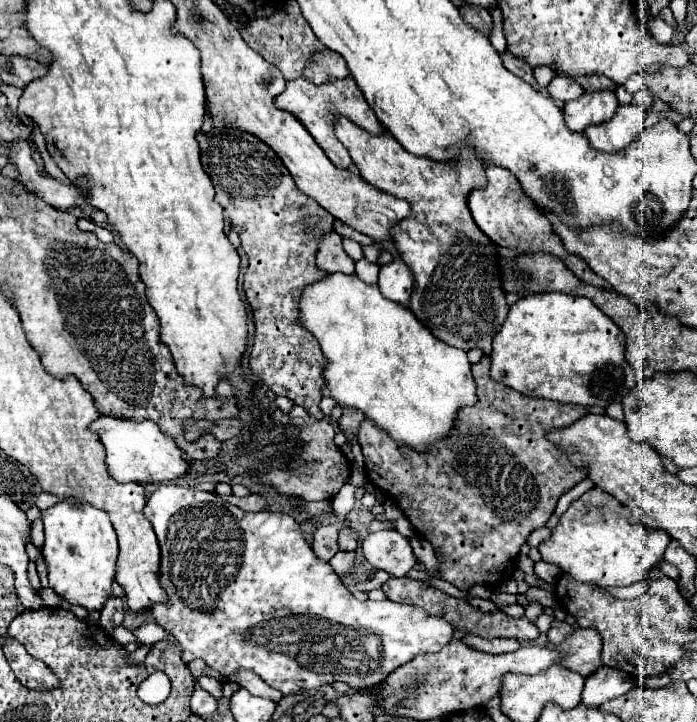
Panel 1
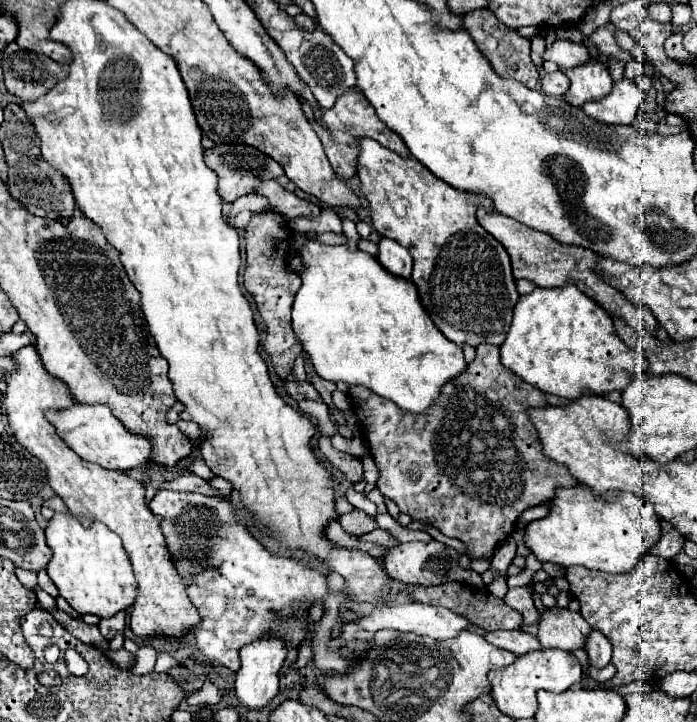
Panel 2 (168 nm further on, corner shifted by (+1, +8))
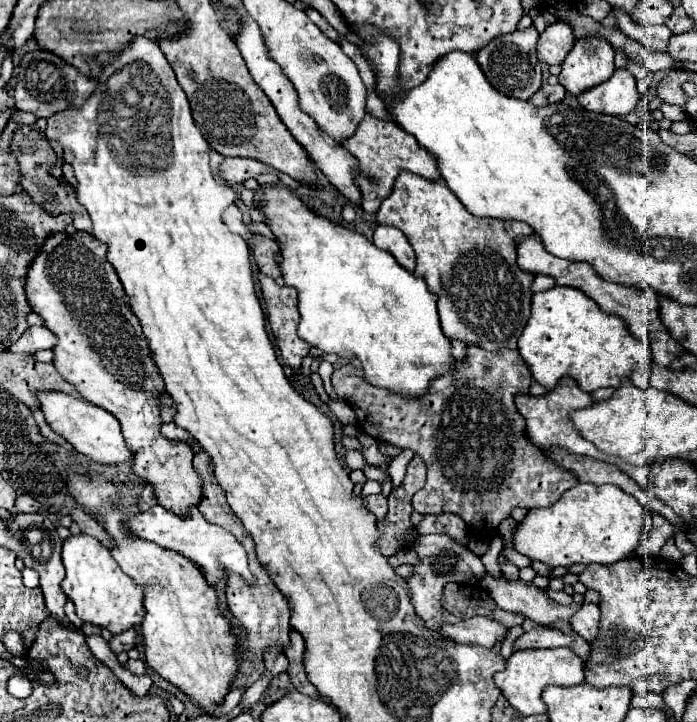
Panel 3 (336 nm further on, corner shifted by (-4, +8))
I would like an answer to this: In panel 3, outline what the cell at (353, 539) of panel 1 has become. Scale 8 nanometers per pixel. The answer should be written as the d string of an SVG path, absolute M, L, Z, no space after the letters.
M383 494L377 496L367 496L365 498L365 506L377 516L377 520L383 520L387 514L387 498Z

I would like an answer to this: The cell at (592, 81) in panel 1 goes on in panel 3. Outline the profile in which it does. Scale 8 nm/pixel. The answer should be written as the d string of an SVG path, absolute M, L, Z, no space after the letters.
M555 20L545 28L537 42L537 56L539 62L545 64L561 64L569 50L573 48L573 32L565 20Z

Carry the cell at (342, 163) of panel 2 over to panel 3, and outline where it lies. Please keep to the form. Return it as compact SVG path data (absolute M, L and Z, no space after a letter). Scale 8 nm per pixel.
M371 114L363 118L355 136L345 140L343 146L359 160L359 166L361 166L359 176L369 178L369 180L355 180L363 192L363 212L365 214L375 214L379 210L379 204L391 194L395 178L403 170L423 176L425 180L441 180L439 168L435 168L435 156L431 156L431 152L421 148L419 142L411 134L407 134L403 128L399 128L397 124L375 120Z

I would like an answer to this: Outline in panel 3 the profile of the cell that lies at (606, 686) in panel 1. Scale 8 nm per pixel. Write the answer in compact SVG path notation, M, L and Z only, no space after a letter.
M583 602L579 612L575 612L575 616L571 616L571 626L587 642L593 642L597 636L597 630L599 630L599 606Z

